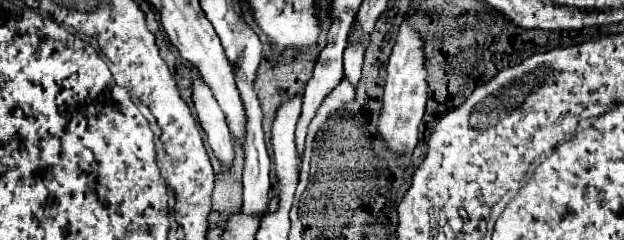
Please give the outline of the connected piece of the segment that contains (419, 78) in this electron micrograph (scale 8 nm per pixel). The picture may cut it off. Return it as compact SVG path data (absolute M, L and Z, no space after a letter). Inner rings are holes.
M405 20L399 28L397 42L387 62L385 98L379 116L379 132L387 140L391 152L399 152L403 156L409 156L413 152L417 144L419 124L425 114L427 90L429 88L427 88L427 70L425 70L425 44L421 40L421 34L415 28L411 28Z

